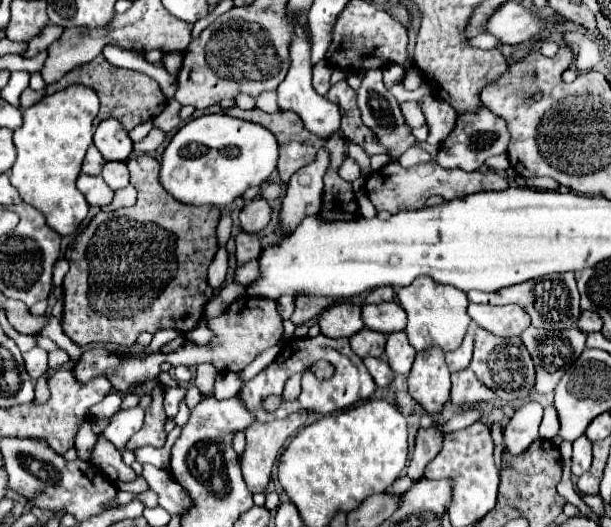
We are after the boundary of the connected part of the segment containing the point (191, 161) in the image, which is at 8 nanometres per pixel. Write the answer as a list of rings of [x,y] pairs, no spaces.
[[[223,113],[203,115],[181,127],[167,145],[161,161],[161,183],[181,203],[229,205],[249,187],[263,185],[275,171],[279,143],[263,125]]]

